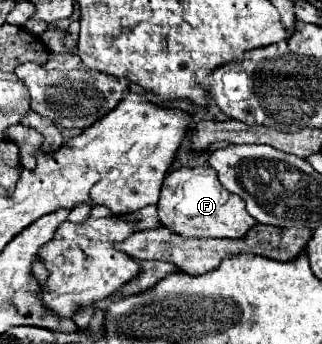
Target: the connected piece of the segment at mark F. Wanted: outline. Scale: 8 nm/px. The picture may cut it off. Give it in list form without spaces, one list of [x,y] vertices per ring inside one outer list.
[[[210,166],[178,168],[168,172],[160,192],[158,216],[166,228],[184,238],[242,238],[256,224],[248,214],[244,200],[238,194],[228,192],[220,184],[216,170]]]

